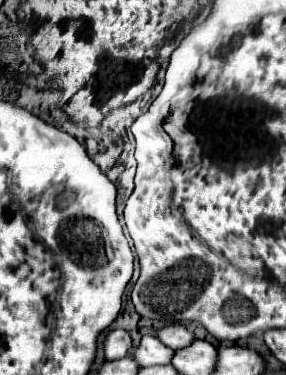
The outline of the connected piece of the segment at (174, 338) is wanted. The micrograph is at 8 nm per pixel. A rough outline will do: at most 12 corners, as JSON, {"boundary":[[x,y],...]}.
{"boundary":[[174,323],[158,331],[158,339],[178,351],[196,337],[186,325]]}

